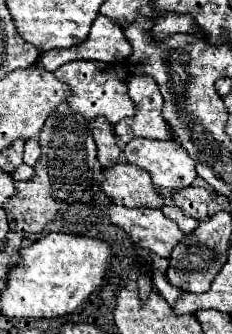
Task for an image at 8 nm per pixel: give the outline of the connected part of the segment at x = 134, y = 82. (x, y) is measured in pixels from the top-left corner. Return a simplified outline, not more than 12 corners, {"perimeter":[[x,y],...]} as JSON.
{"perimeter":[[147,75],[127,79],[135,115],[115,125],[125,143],[171,137],[161,115],[159,85]]}

